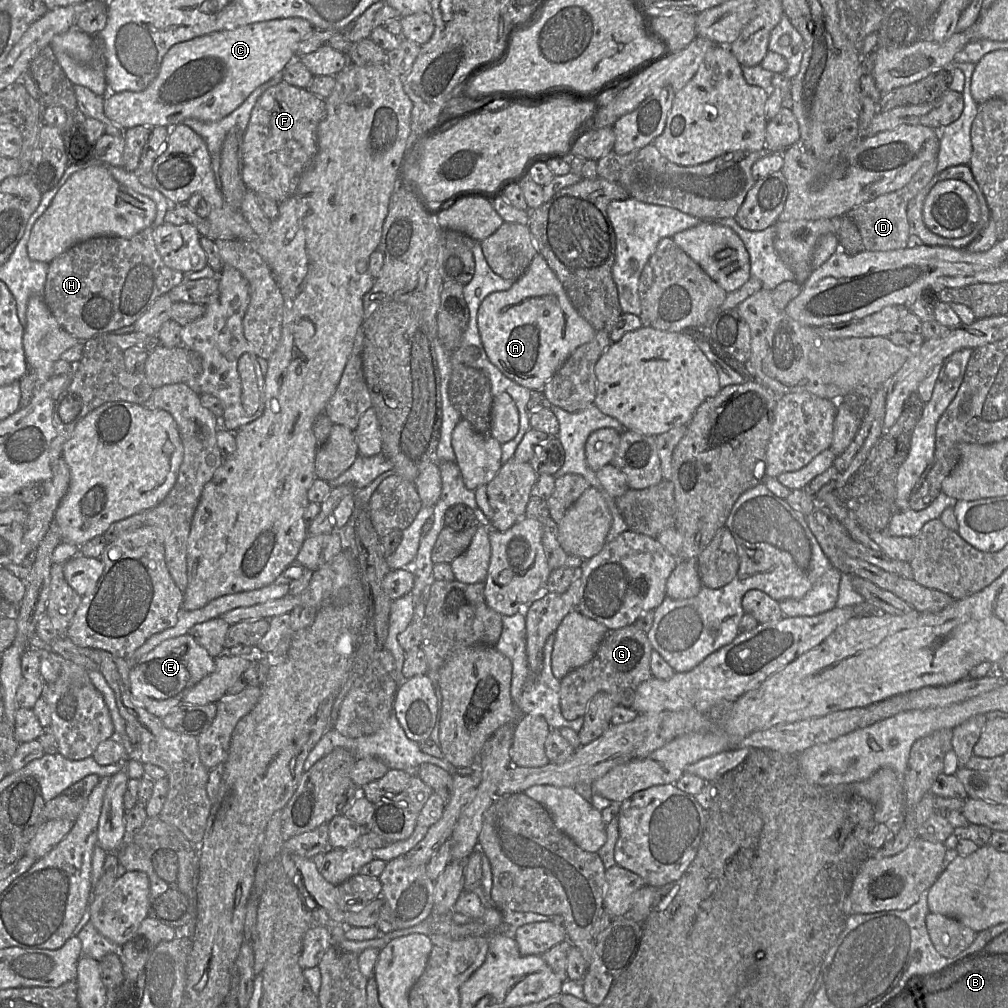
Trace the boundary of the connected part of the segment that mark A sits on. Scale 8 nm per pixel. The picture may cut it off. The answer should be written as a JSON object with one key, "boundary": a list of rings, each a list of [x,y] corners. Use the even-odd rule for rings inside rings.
{"boundary":[[[539,253],[511,288],[492,292],[482,301],[478,329],[490,361],[506,377],[531,390],[542,390],[575,349],[596,333],[572,305],[562,283]]]}

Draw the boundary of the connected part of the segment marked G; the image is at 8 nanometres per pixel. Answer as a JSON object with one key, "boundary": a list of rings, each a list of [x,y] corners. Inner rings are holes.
{"boundary":[[[634,625],[608,631],[592,660],[570,671],[560,681],[560,708],[562,716],[566,720],[574,720],[580,716],[584,716],[589,701],[599,692],[607,693],[616,705],[630,707],[637,687],[653,677],[650,669],[652,651],[653,647],[647,638],[647,634]]]}

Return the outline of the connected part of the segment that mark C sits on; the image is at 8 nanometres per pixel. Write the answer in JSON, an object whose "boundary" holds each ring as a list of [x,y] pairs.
{"boundary":[[[304,18],[255,22],[198,36],[173,45],[165,54],[157,77],[139,92],[109,93],[104,113],[119,128],[173,127],[187,119],[218,121],[237,109],[260,85],[296,58],[300,42],[314,31]]]}

